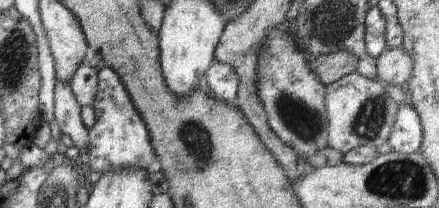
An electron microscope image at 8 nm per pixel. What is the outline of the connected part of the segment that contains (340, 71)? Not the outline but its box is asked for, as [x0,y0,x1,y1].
[310,50,357,86]

